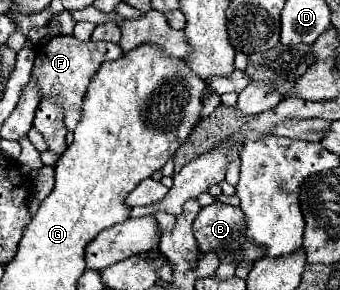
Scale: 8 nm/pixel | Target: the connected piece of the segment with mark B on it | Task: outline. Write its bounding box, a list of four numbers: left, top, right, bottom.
[193,202,261,264]

